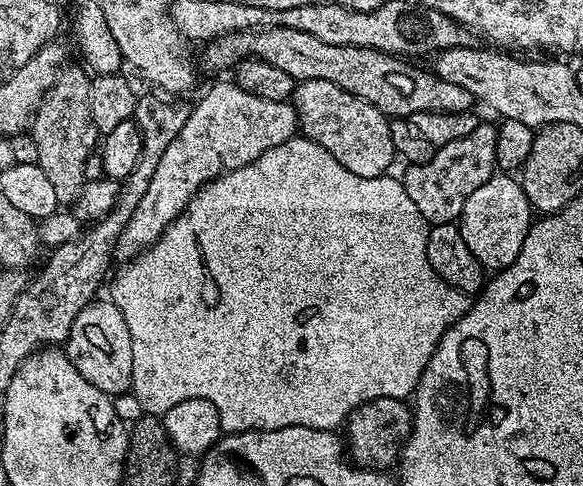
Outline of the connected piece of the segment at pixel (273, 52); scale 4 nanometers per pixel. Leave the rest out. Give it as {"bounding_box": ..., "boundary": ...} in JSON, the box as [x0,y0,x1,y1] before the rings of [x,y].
{"bounding_box":[202,26,477,119],"boundary":[[[269,26],[258,30],[242,30],[214,38],[202,47],[203,62],[211,70],[227,70],[238,66],[247,58],[259,58],[269,64],[276,65],[289,76],[295,78],[296,83],[305,80],[329,80],[329,84],[337,84],[345,92],[373,104],[388,119],[410,118],[417,112],[465,112],[476,105],[477,99],[469,92],[469,88],[461,88],[461,84],[449,84],[449,80],[441,80],[430,69],[422,70],[414,66],[414,61],[404,60],[402,57],[386,54],[375,50],[371,46],[342,46],[341,44],[325,44],[325,40],[317,40],[317,36],[309,36],[309,32],[297,32],[297,28],[284,26]]]}

